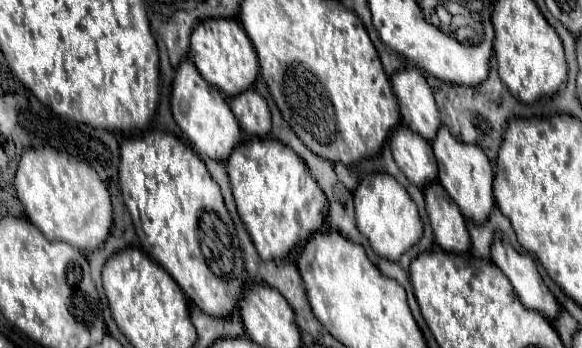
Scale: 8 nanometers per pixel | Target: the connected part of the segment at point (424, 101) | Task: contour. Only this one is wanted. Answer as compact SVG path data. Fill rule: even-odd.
M399 70L393 78L393 92L397 94L403 124L415 130L421 138L435 138L439 130L439 110L433 100L433 92L419 70Z

